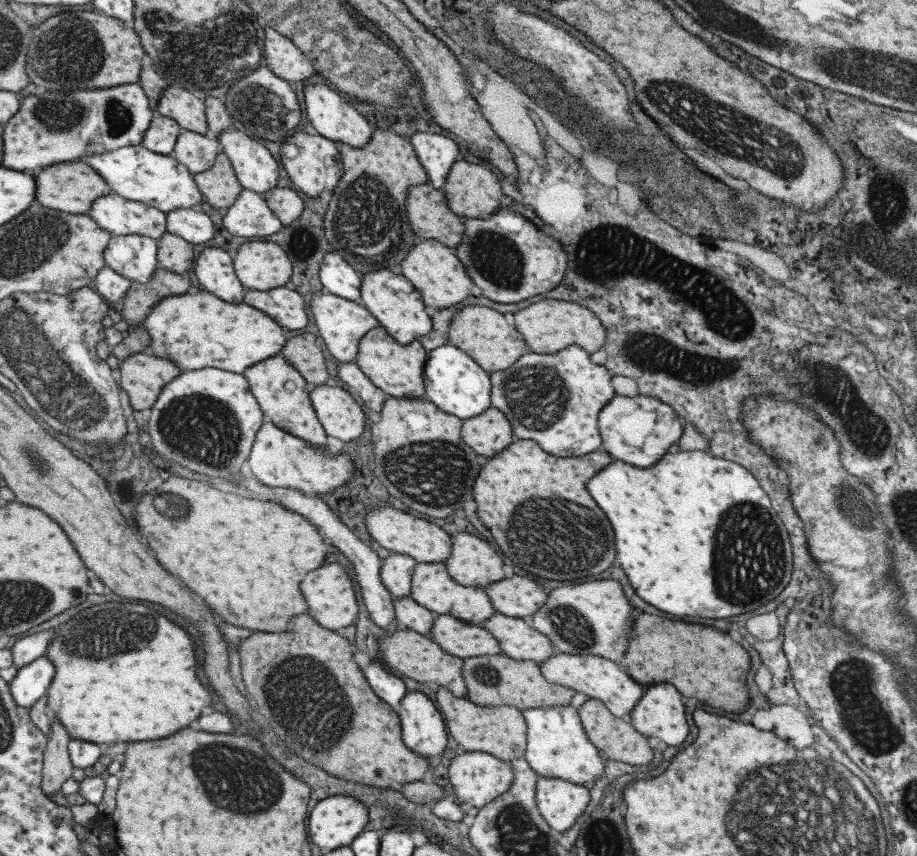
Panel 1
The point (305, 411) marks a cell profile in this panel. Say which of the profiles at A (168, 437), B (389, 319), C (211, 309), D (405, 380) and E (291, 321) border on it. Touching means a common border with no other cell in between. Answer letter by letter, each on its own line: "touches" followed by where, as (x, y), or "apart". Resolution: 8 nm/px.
A: touches (253, 396)
B: apart
C: touches (258, 362)
D: apart
E: apart

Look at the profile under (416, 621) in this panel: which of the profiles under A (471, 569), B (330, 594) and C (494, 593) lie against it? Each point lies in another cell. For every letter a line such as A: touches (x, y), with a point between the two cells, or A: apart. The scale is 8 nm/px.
A: apart
B: apart
C: apart

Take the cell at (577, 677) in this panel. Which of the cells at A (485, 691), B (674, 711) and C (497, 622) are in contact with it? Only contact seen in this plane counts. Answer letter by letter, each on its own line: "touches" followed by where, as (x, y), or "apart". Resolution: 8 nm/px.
A: touches (551, 681)
B: touches (637, 700)
C: touches (547, 658)

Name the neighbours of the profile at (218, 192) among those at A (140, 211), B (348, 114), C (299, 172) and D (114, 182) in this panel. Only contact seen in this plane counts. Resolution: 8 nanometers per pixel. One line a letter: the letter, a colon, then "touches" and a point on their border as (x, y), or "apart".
A: apart
B: apart
C: apart
D: touches (196, 187)

